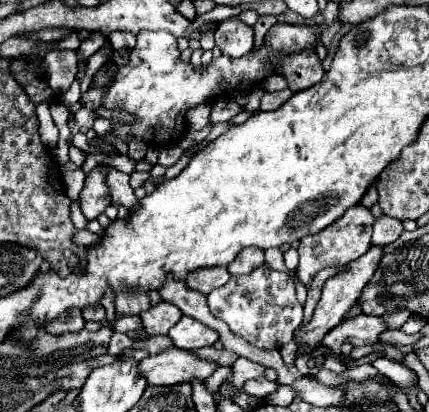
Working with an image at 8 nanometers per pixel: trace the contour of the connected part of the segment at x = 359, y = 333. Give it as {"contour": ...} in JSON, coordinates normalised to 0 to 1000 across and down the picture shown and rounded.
{"contour":[[[832,765],[818,774],[800,774],[786,794],[776,794],[758,818],[753,837],[772,847],[767,869],[758,869],[753,891],[781,905],[804,900],[804,881],[795,876],[795,837],[818,833],[823,842],[865,837],[879,828],[883,808],[897,803],[897,779],[888,769],[860,769],[860,765]]]}

